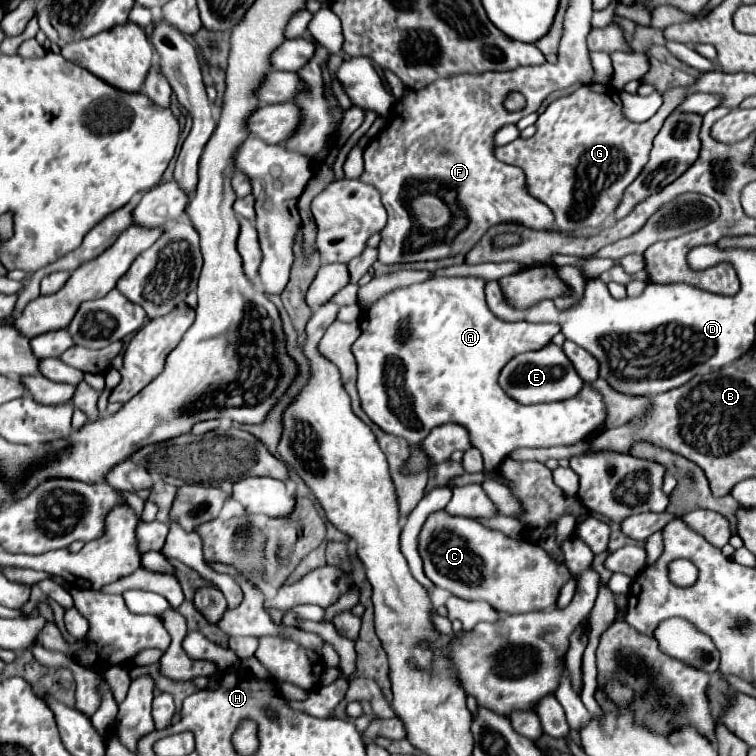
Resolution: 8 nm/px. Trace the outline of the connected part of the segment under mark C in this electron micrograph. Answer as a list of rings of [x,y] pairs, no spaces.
[[[437,511],[425,521],[425,525],[419,533],[419,553],[421,553],[423,565],[425,565],[425,575],[437,587],[451,591],[451,595],[455,595],[459,599],[487,601],[493,609],[497,609],[497,613],[503,613],[503,615],[553,609],[557,605],[561,587],[571,577],[565,561],[553,559],[543,547],[511,539],[505,533],[487,529],[473,519],[453,517],[445,511]]]

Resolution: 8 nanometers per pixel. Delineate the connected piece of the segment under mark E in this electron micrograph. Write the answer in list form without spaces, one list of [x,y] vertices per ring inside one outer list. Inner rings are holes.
[[[555,343],[545,345],[539,351],[529,351],[513,357],[499,373],[501,389],[515,401],[529,405],[529,403],[549,403],[549,401],[563,401],[579,393],[583,387],[581,377],[575,373],[571,361],[565,357],[563,349]]]

